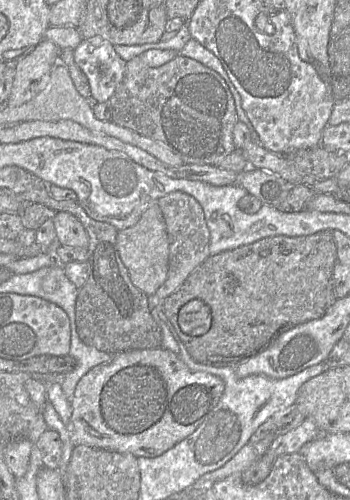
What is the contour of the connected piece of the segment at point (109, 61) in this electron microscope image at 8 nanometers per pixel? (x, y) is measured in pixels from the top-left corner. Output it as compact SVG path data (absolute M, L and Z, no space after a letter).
M101 37L83 39L74 49L76 65L88 78L91 101L108 102L121 83L126 61Z

